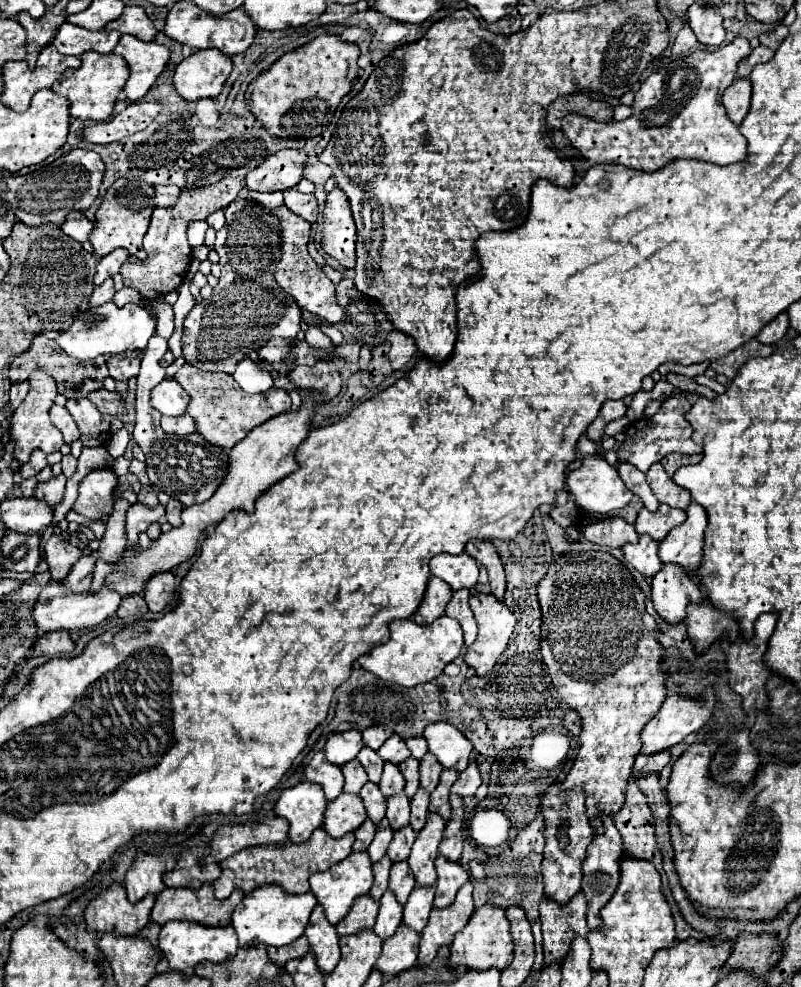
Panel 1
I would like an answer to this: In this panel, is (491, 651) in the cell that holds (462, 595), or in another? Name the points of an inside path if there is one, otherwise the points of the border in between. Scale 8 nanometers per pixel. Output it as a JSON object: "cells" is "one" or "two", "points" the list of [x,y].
{"cells":"two","points":[[466,648],[469,648],[475,642],[475,639],[478,635],[478,625],[475,621],[473,612],[471,611],[469,605],[469,599],[471,595]]}

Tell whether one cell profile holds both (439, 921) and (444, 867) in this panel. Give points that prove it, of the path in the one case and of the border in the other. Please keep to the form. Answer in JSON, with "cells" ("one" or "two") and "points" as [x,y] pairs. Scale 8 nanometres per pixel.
{"cells":"two","points":[[434,908],[446,909],[450,907],[461,887],[465,883],[470,882]]}

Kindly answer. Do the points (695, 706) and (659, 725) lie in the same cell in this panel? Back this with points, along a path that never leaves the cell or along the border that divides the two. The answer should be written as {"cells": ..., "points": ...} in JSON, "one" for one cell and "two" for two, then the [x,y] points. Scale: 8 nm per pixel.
{"cells":"one","points":[[678,719]]}

